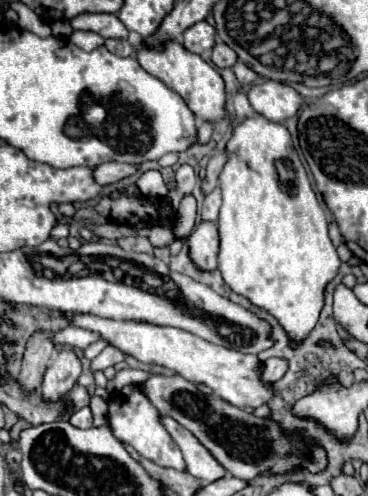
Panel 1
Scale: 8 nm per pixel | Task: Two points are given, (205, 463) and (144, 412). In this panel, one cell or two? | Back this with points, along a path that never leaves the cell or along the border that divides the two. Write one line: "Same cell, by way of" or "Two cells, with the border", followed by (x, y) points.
Two cells, with the border (161, 417), (161, 423), (166, 427), (166, 430), (168, 430), (170, 436), (172, 436), (174, 442), (176, 442), (181, 450), (186, 463), (185, 471)

